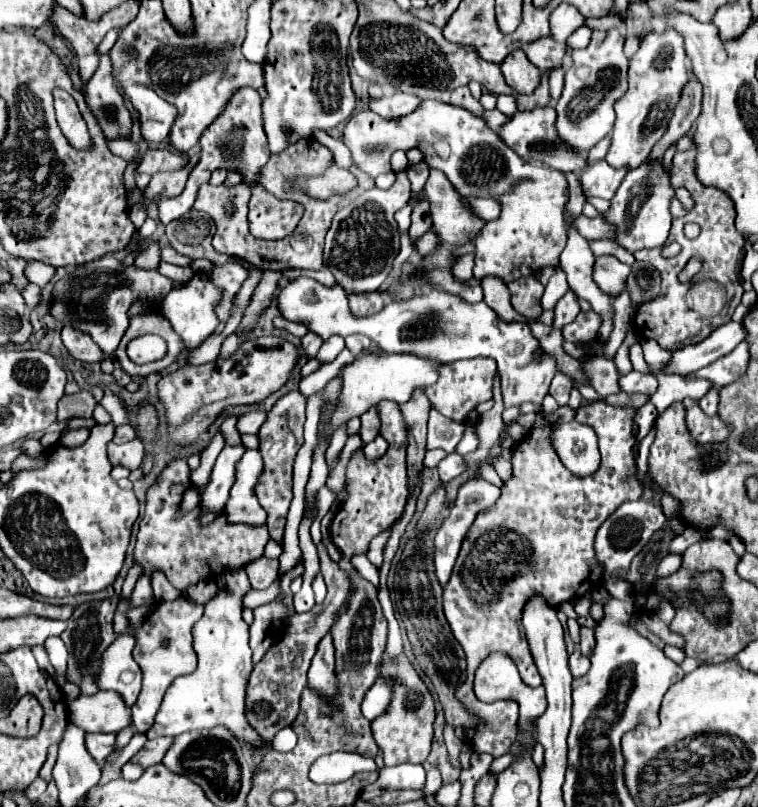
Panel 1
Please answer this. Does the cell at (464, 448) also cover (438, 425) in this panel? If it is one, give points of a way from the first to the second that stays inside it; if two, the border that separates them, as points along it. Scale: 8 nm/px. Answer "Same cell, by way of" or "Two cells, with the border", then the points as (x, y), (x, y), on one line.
Two cells, with the border (455, 451), (456, 447), (461, 443), (461, 440), (463, 439), (464, 433), (466, 432), (466, 429), (468, 429), (470, 422)

